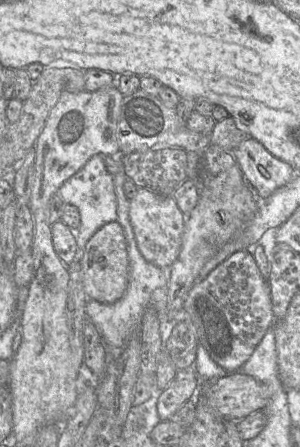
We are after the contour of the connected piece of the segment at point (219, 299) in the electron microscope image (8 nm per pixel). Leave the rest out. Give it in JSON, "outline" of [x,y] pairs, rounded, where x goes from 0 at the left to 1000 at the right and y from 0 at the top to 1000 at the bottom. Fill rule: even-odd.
{"outline":[[[797,559],[730,591],[677,629],[630,651],[610,691],[643,720],[673,772],[700,799],[760,834],[793,830],[833,801],[853,774],[917,723],[900,642],[867,611],[837,559]]]}

